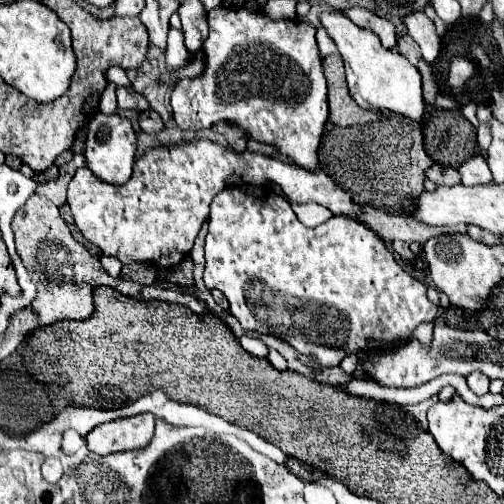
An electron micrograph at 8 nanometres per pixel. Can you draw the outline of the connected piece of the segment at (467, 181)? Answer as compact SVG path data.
M474 155L470 161L462 163L458 173L462 177L462 185L488 185L494 181L490 175L488 161L482 155Z

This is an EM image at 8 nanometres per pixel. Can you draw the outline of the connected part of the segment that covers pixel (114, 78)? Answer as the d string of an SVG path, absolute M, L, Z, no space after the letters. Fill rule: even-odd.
M110 67L110 69L108 69L108 73L106 73L106 77L108 77L108 81L110 81L110 83L114 83L116 87L132 89L132 83L128 81L126 71L124 71L124 69L120 69L120 67Z

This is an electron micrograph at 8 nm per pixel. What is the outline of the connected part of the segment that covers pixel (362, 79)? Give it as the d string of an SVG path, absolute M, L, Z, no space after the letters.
M324 13L322 25L326 27L328 35L338 45L338 51L344 59L346 67L346 81L350 95L362 109L376 109L376 111L390 111L402 117L412 119L416 125L424 121L424 99L422 99L422 79L418 69L398 51L384 49L378 37L370 29L362 29L350 23L348 17L338 13Z

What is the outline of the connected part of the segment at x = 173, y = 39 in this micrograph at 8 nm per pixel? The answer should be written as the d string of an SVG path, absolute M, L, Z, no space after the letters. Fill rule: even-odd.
M170 29L168 47L166 47L166 65L172 69L182 69L190 61L190 51L184 45L184 33L178 29Z

